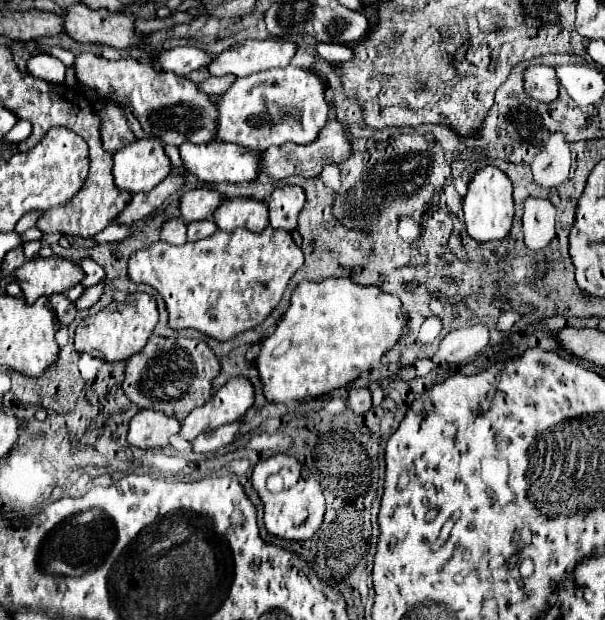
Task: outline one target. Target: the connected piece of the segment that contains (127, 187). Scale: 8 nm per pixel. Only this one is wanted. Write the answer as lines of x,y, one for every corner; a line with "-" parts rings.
137,139
113,155
115,185
129,193
151,191
169,173
171,161
159,139

